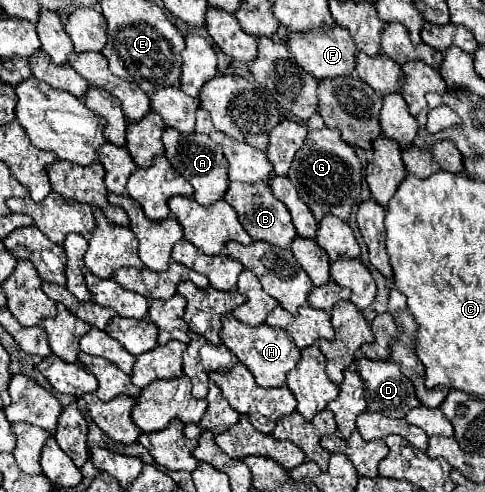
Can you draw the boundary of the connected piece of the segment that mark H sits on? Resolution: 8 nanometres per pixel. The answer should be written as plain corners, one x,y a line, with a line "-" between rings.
225,315
225,319
221,319
221,323
223,323
223,329
221,329
223,343
253,373
257,385
261,385
261,387
283,387
285,375
297,365
299,355
301,355
301,351
291,341
289,333
283,329
269,327
265,323
257,325
257,327
249,327
249,325
233,319
233,315

